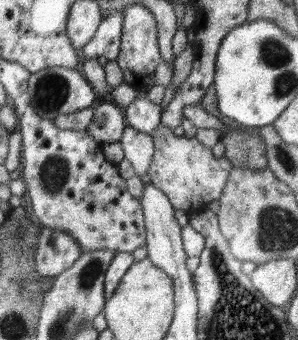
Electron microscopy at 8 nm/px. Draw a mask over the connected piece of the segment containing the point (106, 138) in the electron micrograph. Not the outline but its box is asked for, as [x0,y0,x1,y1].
[86,103,127,144]

